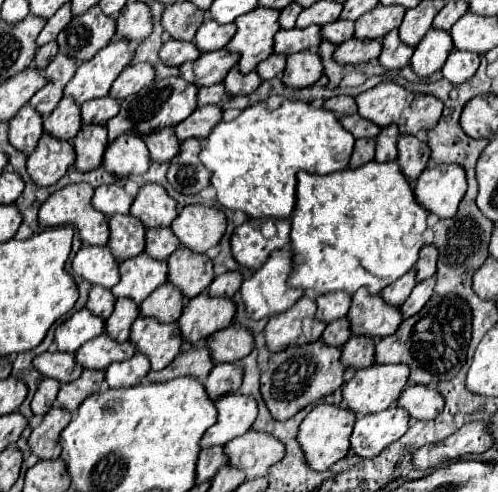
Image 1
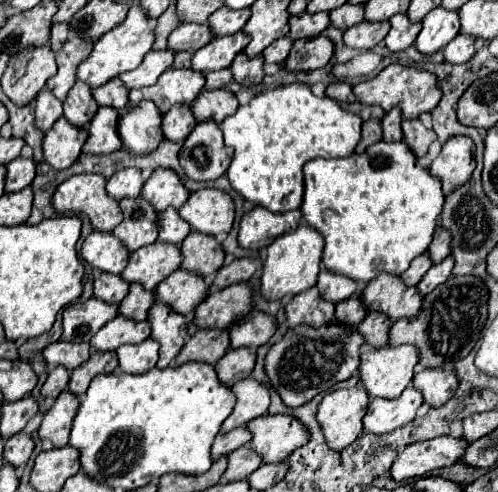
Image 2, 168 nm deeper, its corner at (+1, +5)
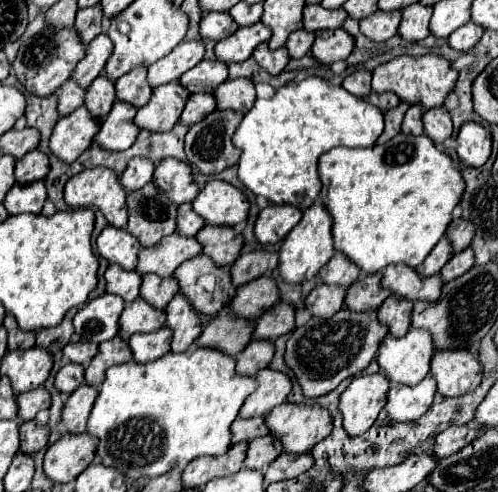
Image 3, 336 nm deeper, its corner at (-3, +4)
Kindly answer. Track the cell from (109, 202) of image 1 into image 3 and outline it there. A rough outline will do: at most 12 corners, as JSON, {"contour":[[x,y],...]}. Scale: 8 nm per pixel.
{"contour":[[133,157],[121,175],[127,193],[153,179],[153,163]]}

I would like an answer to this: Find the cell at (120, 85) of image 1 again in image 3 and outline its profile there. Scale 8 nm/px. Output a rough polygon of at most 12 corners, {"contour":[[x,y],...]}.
{"contour":[[185,41],[149,65],[155,89],[179,79],[205,55],[205,41]]}

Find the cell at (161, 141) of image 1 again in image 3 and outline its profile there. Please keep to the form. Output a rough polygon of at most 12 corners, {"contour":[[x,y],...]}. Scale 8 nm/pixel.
{"contour":[[193,93],[179,121],[183,125],[199,123],[213,113],[213,93]]}

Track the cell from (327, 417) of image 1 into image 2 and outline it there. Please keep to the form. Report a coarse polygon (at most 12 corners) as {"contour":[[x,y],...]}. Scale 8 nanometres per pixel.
{"contour":[[329,392],[317,422],[331,450],[361,436],[367,392]]}

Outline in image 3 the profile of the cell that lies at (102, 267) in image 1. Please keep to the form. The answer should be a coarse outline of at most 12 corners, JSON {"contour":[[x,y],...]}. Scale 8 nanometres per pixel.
{"contour":[[109,225],[97,249],[109,263],[137,267],[141,243],[127,229]]}

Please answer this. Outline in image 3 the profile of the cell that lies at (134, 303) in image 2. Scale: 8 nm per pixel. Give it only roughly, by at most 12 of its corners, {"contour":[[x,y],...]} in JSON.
{"contour":[[145,275],[141,297],[165,309],[179,285],[175,277]]}

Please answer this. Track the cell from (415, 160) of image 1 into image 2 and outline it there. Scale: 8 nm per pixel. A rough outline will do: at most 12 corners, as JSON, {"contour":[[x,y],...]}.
{"contour":[[403,120],[403,142],[421,158],[437,138],[419,120]]}

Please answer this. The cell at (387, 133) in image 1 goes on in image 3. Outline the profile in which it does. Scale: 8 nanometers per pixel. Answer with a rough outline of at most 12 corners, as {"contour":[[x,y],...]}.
{"contour":[[411,105],[401,131],[405,135],[423,133],[423,107]]}

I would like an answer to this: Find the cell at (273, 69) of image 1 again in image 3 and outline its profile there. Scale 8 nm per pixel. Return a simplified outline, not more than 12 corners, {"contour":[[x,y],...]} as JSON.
{"contour":[[291,33],[287,41],[293,59],[309,55],[315,33]]}

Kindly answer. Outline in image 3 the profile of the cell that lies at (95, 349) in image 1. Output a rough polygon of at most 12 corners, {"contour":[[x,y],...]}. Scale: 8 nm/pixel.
{"contour":[[139,297],[123,309],[119,335],[165,325],[165,309]]}

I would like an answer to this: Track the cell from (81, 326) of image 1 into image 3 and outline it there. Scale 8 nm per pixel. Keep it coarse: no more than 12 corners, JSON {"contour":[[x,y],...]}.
{"contour":[[89,301],[73,317],[75,341],[103,343],[119,335],[125,301]]}

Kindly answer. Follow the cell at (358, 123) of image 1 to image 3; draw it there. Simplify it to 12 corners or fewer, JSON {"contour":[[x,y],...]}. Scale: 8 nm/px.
{"contour":[[371,93],[367,101],[381,111],[397,107],[401,99],[395,93]]}

